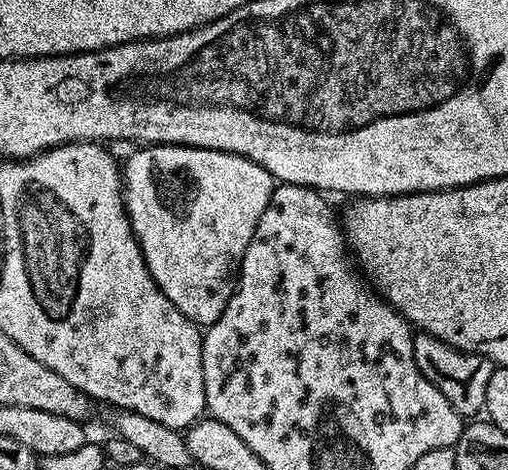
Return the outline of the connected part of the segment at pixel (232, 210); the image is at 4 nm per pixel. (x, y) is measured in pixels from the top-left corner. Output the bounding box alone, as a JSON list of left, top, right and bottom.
[126,149,266,329]

